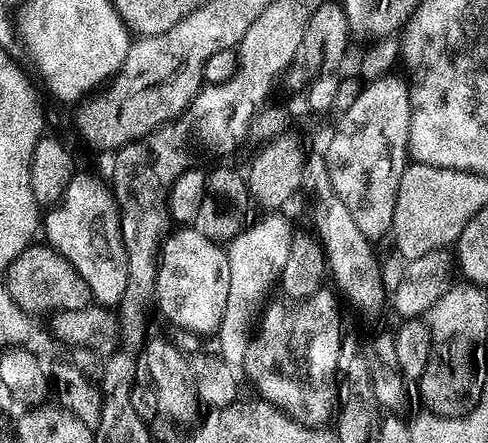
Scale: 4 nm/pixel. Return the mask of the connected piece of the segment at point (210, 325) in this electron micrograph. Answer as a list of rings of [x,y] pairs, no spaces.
[[[194,228],[173,229],[165,238],[156,268],[155,305],[172,321],[173,327],[199,336],[217,333],[229,295],[227,254],[227,249],[221,243],[211,242]]]

